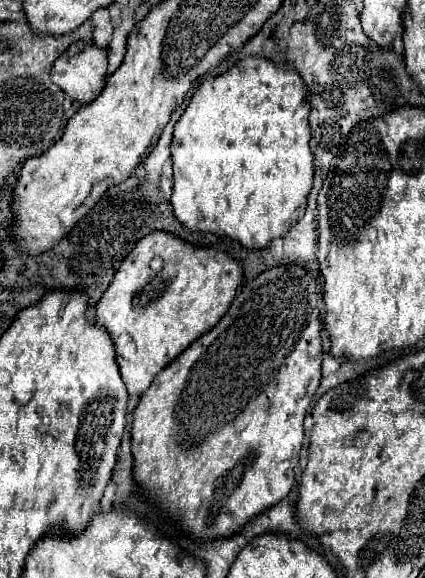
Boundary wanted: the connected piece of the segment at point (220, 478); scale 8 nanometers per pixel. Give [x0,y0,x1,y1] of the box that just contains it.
[133,264,321,542]

